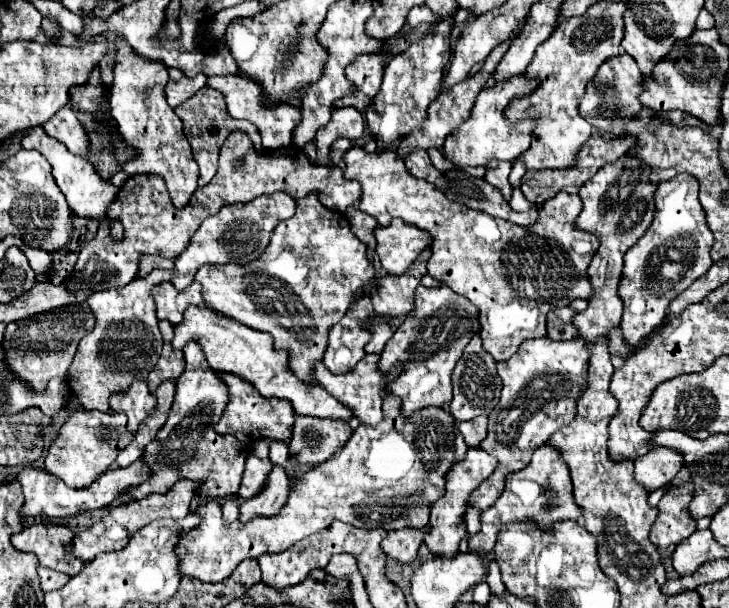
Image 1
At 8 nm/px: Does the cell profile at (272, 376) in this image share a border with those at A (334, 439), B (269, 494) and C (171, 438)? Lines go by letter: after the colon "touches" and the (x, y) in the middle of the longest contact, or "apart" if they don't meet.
A: touches (324, 417)
B: apart
C: touches (203, 353)

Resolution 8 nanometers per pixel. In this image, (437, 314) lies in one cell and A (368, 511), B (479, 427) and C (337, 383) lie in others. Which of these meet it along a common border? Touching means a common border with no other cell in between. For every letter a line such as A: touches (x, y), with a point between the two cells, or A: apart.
A: touches (416, 412)
B: apart
C: touches (380, 373)

